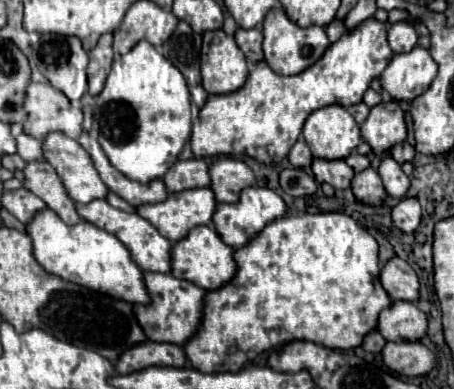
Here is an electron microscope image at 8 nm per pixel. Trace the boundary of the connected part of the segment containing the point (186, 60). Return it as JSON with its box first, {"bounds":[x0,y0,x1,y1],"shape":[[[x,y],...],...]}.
{"bounds":[162,21,208,107],"shape":[[[180,21],[172,37],[162,45],[162,55],[170,59],[180,73],[186,77],[192,103],[204,107],[208,93],[202,87],[200,79],[200,43],[202,37],[190,29],[188,23]]]}

